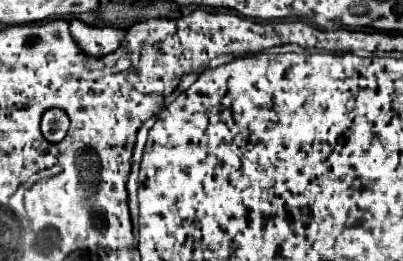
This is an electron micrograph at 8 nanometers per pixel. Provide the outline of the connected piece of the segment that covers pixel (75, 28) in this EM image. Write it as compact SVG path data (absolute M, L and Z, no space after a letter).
M73 20L71 34L77 40L77 44L83 48L83 52L87 52L89 56L105 56L119 48L119 44L125 36L125 30L91 28L79 20Z

